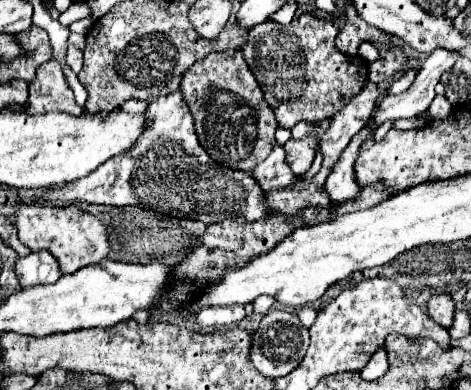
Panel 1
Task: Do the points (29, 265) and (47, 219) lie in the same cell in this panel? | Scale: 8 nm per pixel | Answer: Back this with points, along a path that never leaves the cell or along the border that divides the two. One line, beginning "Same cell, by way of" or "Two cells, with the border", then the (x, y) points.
Two cells, with the border (31, 251), (49, 250), (52, 253), (52, 256), (54, 256), (54, 258), (56, 258), (56, 260), (58, 261), (60, 272), (63, 275)

